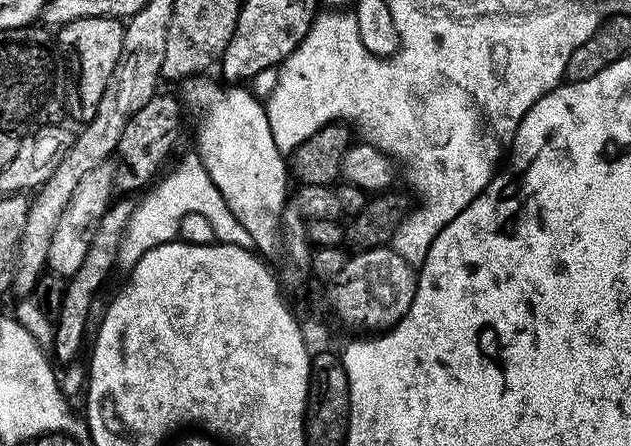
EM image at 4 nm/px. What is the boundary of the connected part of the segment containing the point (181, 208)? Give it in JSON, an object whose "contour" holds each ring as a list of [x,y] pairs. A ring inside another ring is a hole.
{"contour":[[[191,152],[183,158],[183,163],[172,174],[164,173],[150,187],[147,199],[136,205],[127,222],[127,230],[119,245],[118,265],[124,268],[135,266],[145,252],[157,248],[161,244],[172,241],[179,233],[179,225],[187,213],[203,213],[212,222],[218,241],[228,246],[254,247],[255,241],[249,232],[237,220],[237,216],[221,196],[221,192],[208,176],[203,163],[199,161],[198,153]]]}

